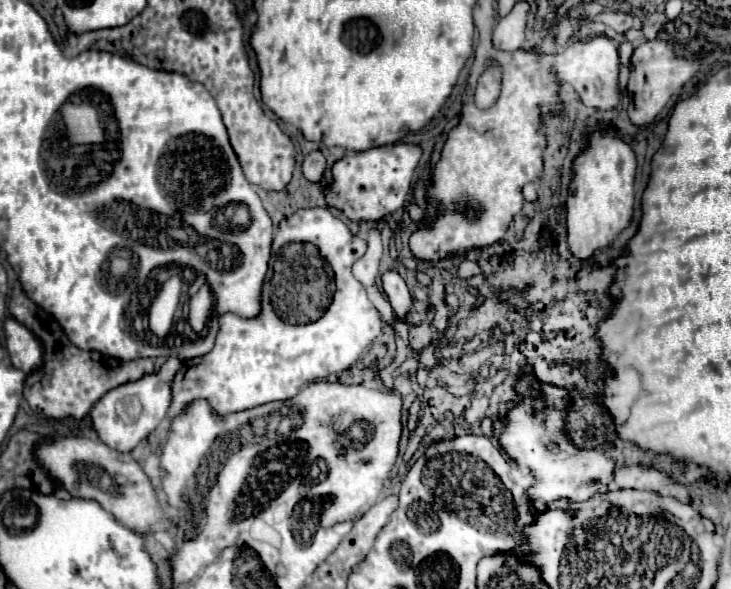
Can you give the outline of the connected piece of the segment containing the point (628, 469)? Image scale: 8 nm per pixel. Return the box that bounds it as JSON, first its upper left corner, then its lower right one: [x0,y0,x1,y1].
[614,466,688,502]

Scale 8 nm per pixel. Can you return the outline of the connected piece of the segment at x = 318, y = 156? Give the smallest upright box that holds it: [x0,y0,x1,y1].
[302,150,328,182]

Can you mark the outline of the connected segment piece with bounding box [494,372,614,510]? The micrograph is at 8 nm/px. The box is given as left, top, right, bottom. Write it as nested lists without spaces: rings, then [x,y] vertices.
[[[530,372],[516,384],[516,388],[522,396],[522,402],[512,408],[504,420],[500,418],[494,424],[494,434],[506,448],[508,456],[518,462],[518,466],[526,466],[536,474],[538,484],[528,490],[534,506],[538,510],[544,510],[548,502],[554,502],[558,498],[586,500],[598,490],[608,492],[612,484],[614,464],[604,456],[606,442],[592,450],[578,450],[562,434],[564,406],[568,406],[566,392],[536,382]]]

